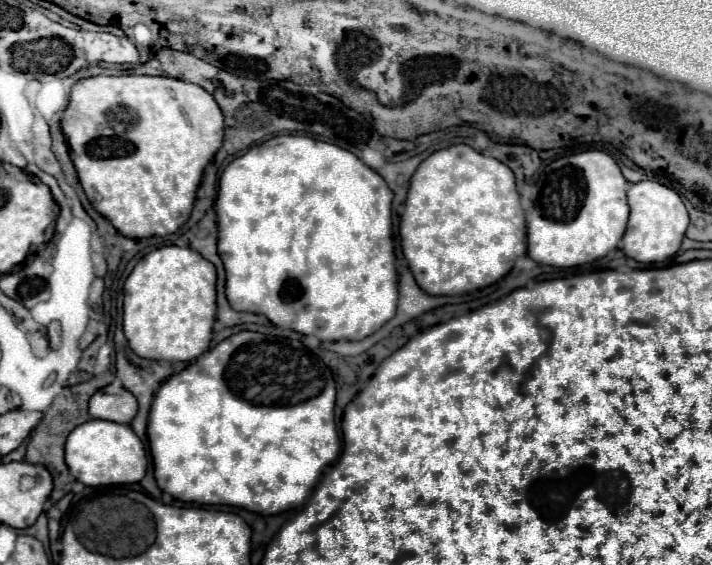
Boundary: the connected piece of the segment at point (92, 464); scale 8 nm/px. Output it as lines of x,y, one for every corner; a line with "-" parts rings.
91,419
77,425
65,443
65,463
71,475
89,487
117,485
117,483
139,483
145,477
148,458
141,439
129,425

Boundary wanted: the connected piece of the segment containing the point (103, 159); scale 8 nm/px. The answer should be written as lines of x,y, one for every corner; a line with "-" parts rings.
127,72
97,75
73,85
61,131
93,209
107,217
121,235
143,239
175,233
189,219
203,169
223,143
223,113
203,87
187,81

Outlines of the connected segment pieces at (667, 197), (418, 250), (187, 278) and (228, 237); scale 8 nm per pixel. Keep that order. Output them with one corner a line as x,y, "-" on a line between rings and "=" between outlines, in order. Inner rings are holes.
639,181
629,187
627,201
631,213
621,243
623,251
639,263
659,263
673,257
679,251
681,239
685,237
685,229
689,225
689,215
681,197
657,181
=
451,145
431,153
411,177
399,235
411,273
417,285
429,295
463,295
497,283
525,253
525,215
519,205
513,171
497,159
477,153
469,145
-
425,267
441,267
441,283
433,283
433,275
429,275
=
161,247
145,255
123,285
123,331
129,347
145,359
193,361
209,349
217,313
213,263
189,247
=
279,135
271,137
269,141
251,147
245,155
233,159
219,179
219,193
217,193
217,249
219,257
225,265
225,295
229,305
235,311
247,311
247,313
261,313
265,315
273,325
293,329
303,335
315,335
319,341
361,341
375,331
379,331
397,309
397,271
395,271
395,255
393,255
393,243
391,243
391,201
393,191
387,187
383,177
367,167
357,155
353,155
347,149
341,149
337,145
317,141
305,135

